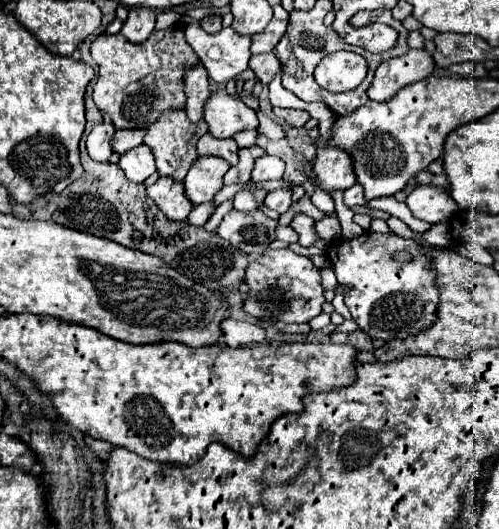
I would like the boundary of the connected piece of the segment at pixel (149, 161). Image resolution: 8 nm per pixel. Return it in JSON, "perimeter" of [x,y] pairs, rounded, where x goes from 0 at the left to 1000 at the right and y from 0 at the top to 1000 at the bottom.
{"perimeter":[[[279,274],[242,293],[238,316],[251,323],[251,335],[267,346],[287,346],[299,331],[311,327],[311,297],[295,274]]]}

